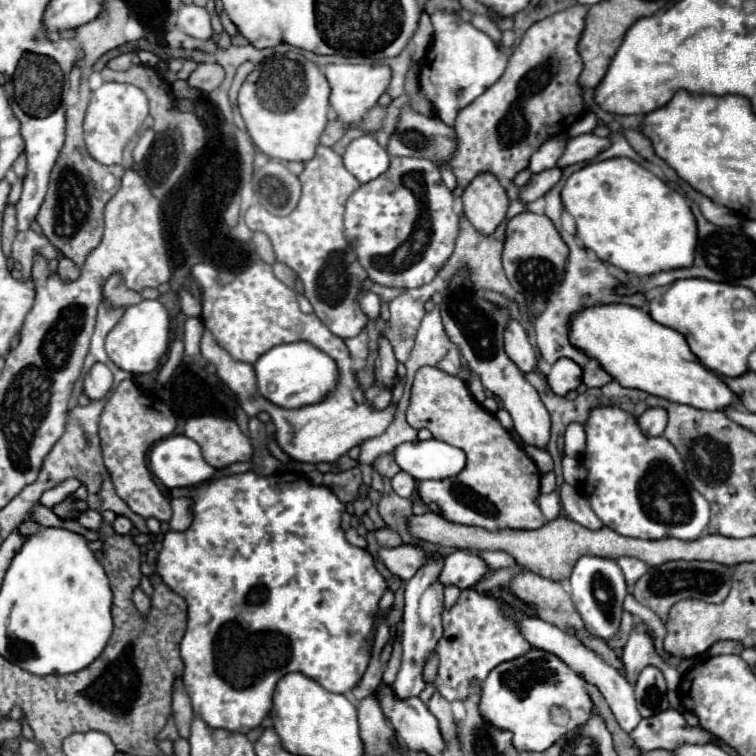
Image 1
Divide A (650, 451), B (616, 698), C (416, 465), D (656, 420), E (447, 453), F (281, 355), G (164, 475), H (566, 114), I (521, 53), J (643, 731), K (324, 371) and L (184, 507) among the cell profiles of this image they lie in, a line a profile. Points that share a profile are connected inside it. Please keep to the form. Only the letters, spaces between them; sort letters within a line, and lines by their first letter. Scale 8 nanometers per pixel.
A
B
C E
D
F K
G
H I
J
L

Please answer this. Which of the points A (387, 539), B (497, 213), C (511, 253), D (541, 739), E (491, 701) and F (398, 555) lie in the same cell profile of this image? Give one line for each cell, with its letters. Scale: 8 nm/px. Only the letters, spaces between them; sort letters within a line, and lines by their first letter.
A
B
C
D E
F

